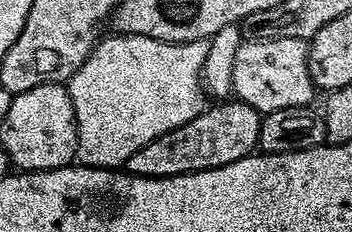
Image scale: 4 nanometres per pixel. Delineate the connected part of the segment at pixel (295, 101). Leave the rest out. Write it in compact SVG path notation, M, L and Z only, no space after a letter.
M299 38L245 40L235 54L232 95L262 114L288 108L303 108L314 103L315 89L309 73L309 46Z

